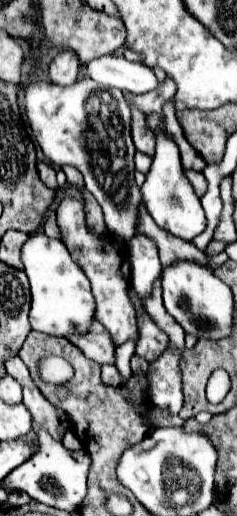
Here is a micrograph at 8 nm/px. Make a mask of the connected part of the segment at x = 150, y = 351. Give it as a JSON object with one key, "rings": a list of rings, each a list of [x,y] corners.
{"rings":[[[129,287],[129,297],[131,303],[137,311],[139,317],[139,341],[137,341],[137,355],[147,359],[149,363],[155,361],[169,345],[169,337],[151,321],[151,317],[145,313],[145,309],[139,303],[137,293],[133,291],[133,287]]]}

